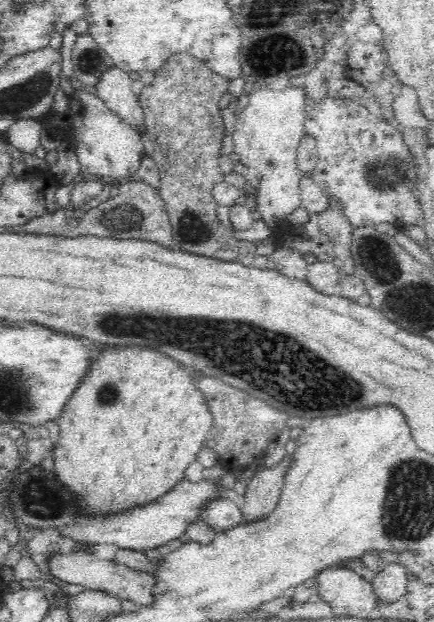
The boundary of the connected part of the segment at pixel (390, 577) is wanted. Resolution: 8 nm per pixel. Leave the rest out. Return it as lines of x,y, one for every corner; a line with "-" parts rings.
393,563
376,574
371,582
378,604
392,604
406,595
407,572
401,563

